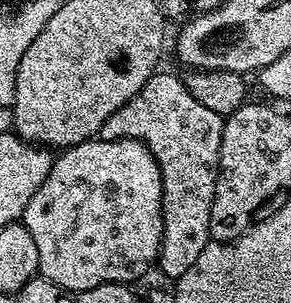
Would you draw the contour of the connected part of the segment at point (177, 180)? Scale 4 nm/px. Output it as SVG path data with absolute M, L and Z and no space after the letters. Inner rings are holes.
M156 73L137 92L129 102L121 105L105 125L101 125L98 138L105 141L114 139L140 139L153 153L163 178L163 240L157 260L158 270L163 270L171 281L180 279L189 268L196 263L201 249L212 242L209 229L209 217L213 209L215 186L219 176L219 150L221 149L221 133L224 116L213 113L213 109L205 109L193 93L184 85L182 78L175 75Z

